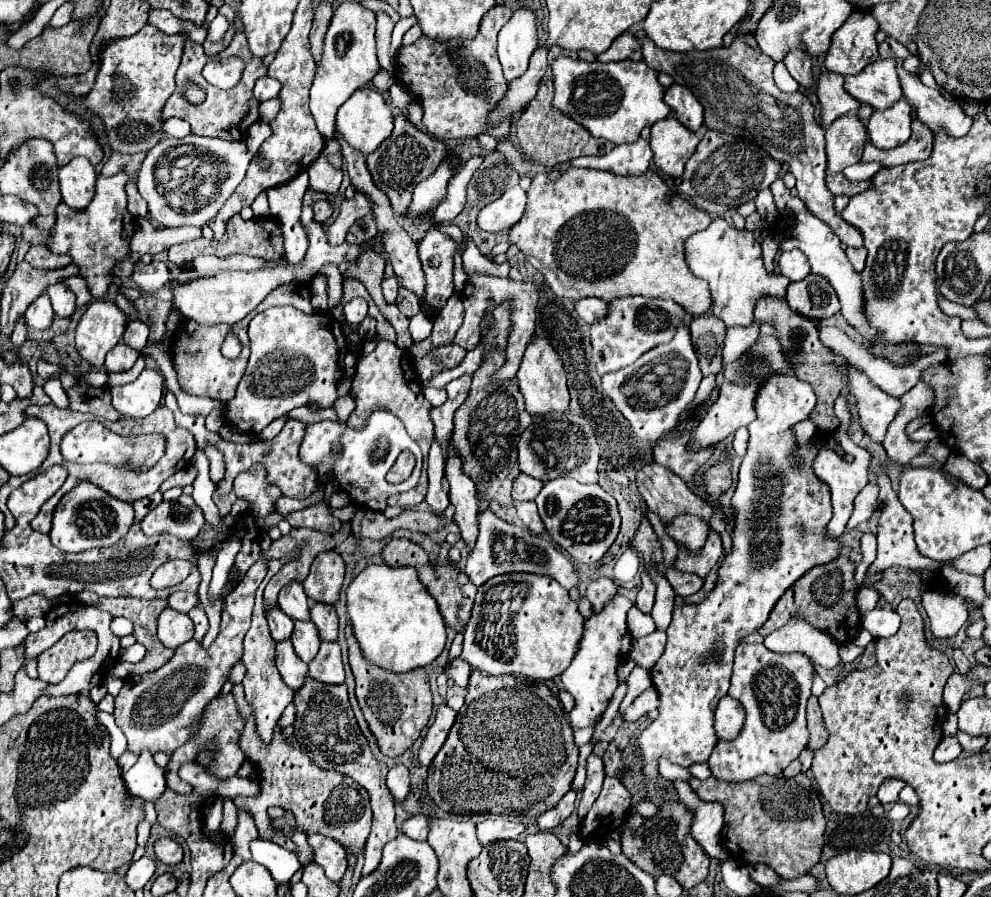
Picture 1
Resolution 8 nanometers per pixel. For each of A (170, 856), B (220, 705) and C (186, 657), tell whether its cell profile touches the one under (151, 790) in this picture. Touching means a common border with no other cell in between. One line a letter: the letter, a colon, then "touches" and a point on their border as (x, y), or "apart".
A: apart
B: touches (165, 778)
C: touches (146, 750)

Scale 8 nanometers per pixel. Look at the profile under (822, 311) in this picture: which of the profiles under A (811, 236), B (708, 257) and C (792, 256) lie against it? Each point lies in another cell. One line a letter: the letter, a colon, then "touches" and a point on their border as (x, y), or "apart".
A: touches (831, 286)
B: touches (785, 289)
C: touches (800, 279)

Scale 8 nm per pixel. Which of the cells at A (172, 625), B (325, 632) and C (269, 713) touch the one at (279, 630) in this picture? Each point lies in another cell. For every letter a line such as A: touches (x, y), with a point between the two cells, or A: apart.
A: apart
B: apart
C: touches (268, 627)

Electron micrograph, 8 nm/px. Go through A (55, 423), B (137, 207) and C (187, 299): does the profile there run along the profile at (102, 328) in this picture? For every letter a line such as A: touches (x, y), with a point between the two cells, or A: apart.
A: apart
B: apart
C: apart

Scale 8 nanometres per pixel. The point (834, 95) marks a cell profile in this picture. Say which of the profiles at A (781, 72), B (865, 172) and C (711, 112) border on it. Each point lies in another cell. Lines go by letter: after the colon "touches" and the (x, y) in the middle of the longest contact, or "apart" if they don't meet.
A: apart
B: apart
C: touches (816, 115)

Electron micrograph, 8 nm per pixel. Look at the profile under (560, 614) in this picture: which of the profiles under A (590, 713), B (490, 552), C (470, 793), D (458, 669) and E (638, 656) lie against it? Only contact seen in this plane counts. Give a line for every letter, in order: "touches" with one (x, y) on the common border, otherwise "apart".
A: touches (577, 647)
B: touches (527, 572)
C: touches (511, 674)
D: touches (467, 661)
E: apart

